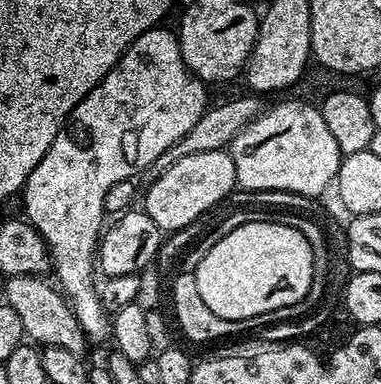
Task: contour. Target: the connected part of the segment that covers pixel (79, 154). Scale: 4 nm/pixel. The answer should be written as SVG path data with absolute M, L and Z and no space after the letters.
M162 28L149 29L136 38L126 48L114 70L72 110L70 120L56 135L44 159L36 163L20 193L22 205L26 208L25 220L33 225L38 236L45 239L46 247L50 250L52 273L58 276L57 288L69 301L78 326L91 342L110 337L112 320L111 314L101 303L99 282L94 282L98 243L104 232L102 217L107 216L104 197L108 191L112 191L112 187L116 187L116 183L137 178L168 147L184 138L208 108L207 86L188 72L177 36L171 30L169 33Z

